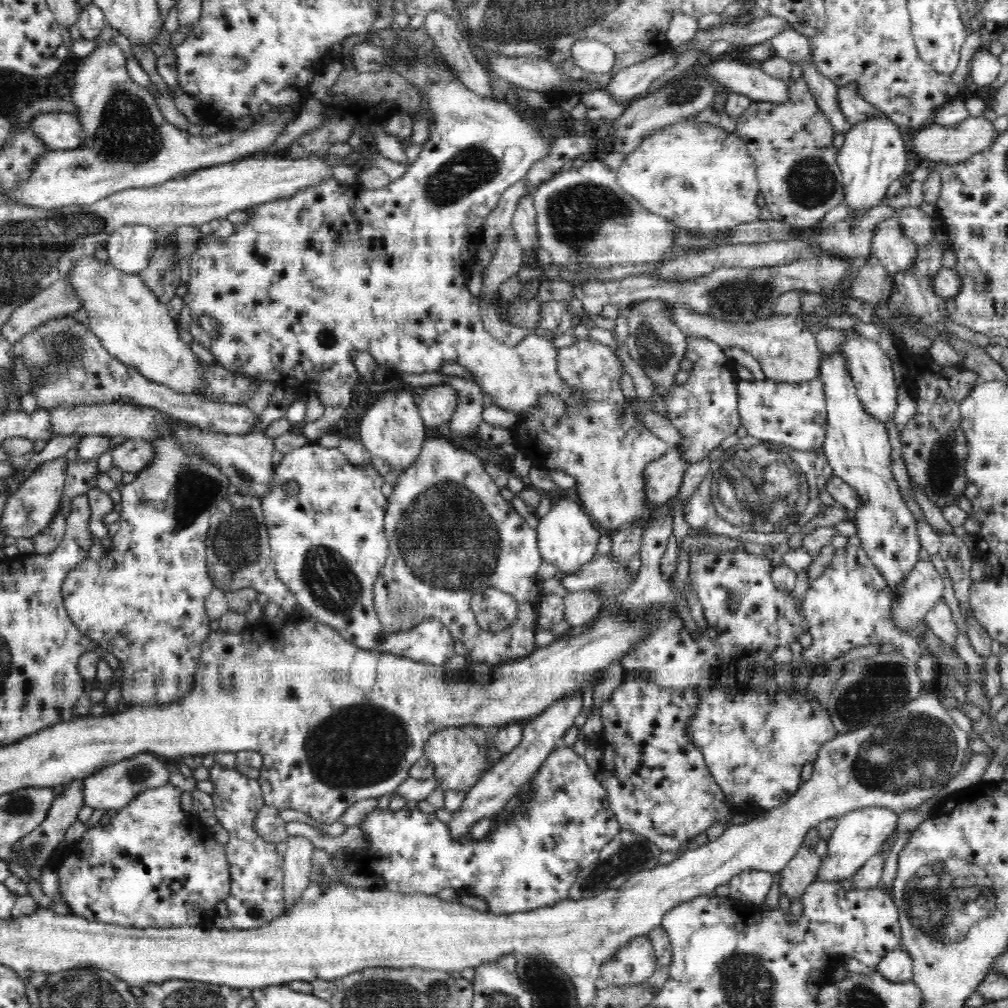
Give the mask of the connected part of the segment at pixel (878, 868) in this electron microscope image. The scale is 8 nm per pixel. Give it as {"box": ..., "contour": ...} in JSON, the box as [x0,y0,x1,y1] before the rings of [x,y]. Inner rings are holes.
{"box":[852,833,896,890],"contour":[[[892,833],[881,846],[881,849],[873,856],[870,857],[856,872],[852,878],[854,890],[864,890],[864,888],[877,888],[882,886],[882,873],[884,870],[884,864],[886,864],[886,858],[892,850],[894,843],[896,842],[896,833]],[[888,846],[888,850],[886,850]]]}

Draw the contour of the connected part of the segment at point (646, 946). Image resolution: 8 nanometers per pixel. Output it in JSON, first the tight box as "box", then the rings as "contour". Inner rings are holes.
{"box":[599,935,657,986],"contour":[[[648,935],[630,940],[610,961],[604,961],[599,976],[610,986],[642,984],[647,982],[656,970],[657,957]]]}

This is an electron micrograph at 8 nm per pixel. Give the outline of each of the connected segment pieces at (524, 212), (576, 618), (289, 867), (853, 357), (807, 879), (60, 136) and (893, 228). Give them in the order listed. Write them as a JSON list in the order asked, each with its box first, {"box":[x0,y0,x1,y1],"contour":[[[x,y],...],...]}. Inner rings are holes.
[{"box":[512,194,539,249],"contour":[[[528,194],[518,202],[512,218],[512,230],[518,239],[518,245],[523,249],[539,247],[538,229],[536,229],[536,209],[533,197]]]},{"box":[560,591,602,627],"contour":[[[593,591],[560,592],[564,596],[564,616],[570,627],[582,626],[600,614],[602,593]]]},{"box":[283,835,315,914],"contour":[[[289,835],[287,838],[287,848],[283,856],[283,882],[284,897],[288,914],[294,904],[302,898],[304,890],[312,884],[310,876],[312,874],[312,852],[315,846],[303,836]]]},{"box":[839,330,898,424],"contour":[[[855,330],[846,333],[847,337],[841,342],[839,350],[847,360],[848,372],[856,386],[857,396],[868,415],[886,424],[890,418],[894,418],[897,410],[898,387],[894,384],[892,363],[880,343],[864,337]]]},{"box":[780,846,820,902],"contour":[[[818,846],[804,847],[790,859],[780,874],[781,893],[791,902],[801,899],[806,888],[816,881],[816,873],[820,870],[820,856],[816,854]]]},{"box":[29,112,85,149],"contour":[[[70,112],[38,114],[31,118],[29,128],[48,149],[75,149],[85,141],[78,117]]]},{"box":[871,219,917,274],"contour":[[[897,219],[882,220],[871,238],[871,253],[890,274],[913,265],[917,244],[906,235]]]}]

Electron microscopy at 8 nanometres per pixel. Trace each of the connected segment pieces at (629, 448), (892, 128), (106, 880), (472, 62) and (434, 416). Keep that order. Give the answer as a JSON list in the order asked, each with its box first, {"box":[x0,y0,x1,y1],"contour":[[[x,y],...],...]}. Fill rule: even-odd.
[{"box":[511,339,670,534],"contour":[[[578,339],[574,344],[563,346],[557,350],[557,371],[566,385],[570,385],[576,392],[584,392],[588,396],[585,410],[576,412],[576,415],[553,416],[539,406],[531,407],[527,416],[521,415],[519,421],[511,428],[514,444],[526,455],[532,466],[544,470],[560,470],[576,479],[576,485],[571,491],[582,508],[608,534],[632,526],[643,521],[653,507],[646,503],[646,466],[659,460],[670,446],[660,440],[644,427],[638,420],[641,412],[656,412],[656,404],[646,404],[642,400],[630,400],[624,396],[620,386],[620,376],[624,374],[624,366],[616,357],[610,346],[599,341]]]},{"box":[836,110,908,219],"contour":[[[878,110],[874,112],[874,116],[870,116],[863,121],[858,121],[851,126],[851,129],[848,129],[848,133],[845,134],[844,143],[837,149],[836,155],[836,162],[843,176],[846,203],[855,212],[853,215],[849,215],[848,219],[855,219],[866,211],[869,211],[873,206],[885,203],[886,192],[888,192],[890,184],[905,176],[904,168],[906,168],[908,162],[906,161],[906,146],[904,145],[902,133],[903,130],[888,115]]]},{"box":[49,784,230,929],"contour":[[[165,784],[163,787],[151,788],[142,792],[130,804],[119,809],[115,818],[111,818],[107,825],[96,824],[88,829],[81,840],[66,847],[66,852],[58,850],[55,856],[49,861],[49,865],[58,870],[58,883],[60,883],[60,898],[68,905],[72,915],[85,917],[87,920],[101,921],[106,924],[120,925],[121,927],[132,928],[168,928],[168,927],[200,927],[206,929],[213,926],[217,915],[216,906],[218,902],[225,901],[230,894],[230,865],[226,860],[225,846],[217,843],[213,838],[213,833],[205,823],[199,820],[192,820],[192,815],[186,815],[180,803],[182,789]]]},{"box":[424,10,510,101],"contour":[[[434,10],[434,12],[426,12],[426,15],[424,15],[424,28],[427,31],[427,35],[434,41],[436,49],[440,51],[440,55],[442,55],[444,62],[448,63],[448,65],[459,74],[459,79],[468,87],[468,89],[475,92],[476,95],[494,99],[494,101],[510,100],[510,98],[498,100],[493,97],[487,69],[482,67],[484,64],[479,63],[479,60],[471,51],[471,48],[468,46],[469,42],[458,26],[456,19],[452,19],[443,12],[436,10]]]},{"box":[417,385,458,430],"contour":[[[432,385],[422,394],[417,408],[425,427],[439,430],[442,424],[450,422],[458,406],[458,392],[450,385]]]}]

